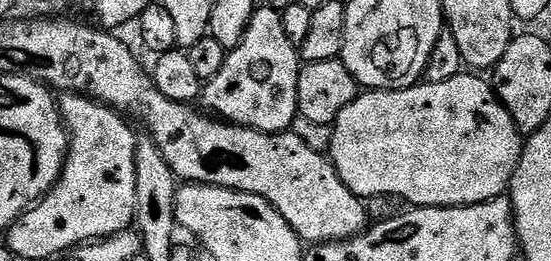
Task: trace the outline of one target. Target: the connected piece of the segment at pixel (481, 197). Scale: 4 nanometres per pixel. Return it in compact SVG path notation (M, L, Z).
M464 72L453 76L453 80L445 80L445 84L424 81L422 84L405 86L402 90L368 89L360 93L359 97L353 100L353 104L349 104L349 108L345 108L341 116L337 116L331 131L329 157L331 163L335 165L335 171L341 176L341 180L361 199L370 200L370 198L379 198L382 194L392 194L395 198L404 198L412 207L468 206L504 197L508 193L512 176L519 169L519 157L523 151L525 138L519 127L516 126L513 116L499 101L499 96L495 93L492 83L488 79L486 82L483 78L486 77L475 72Z

